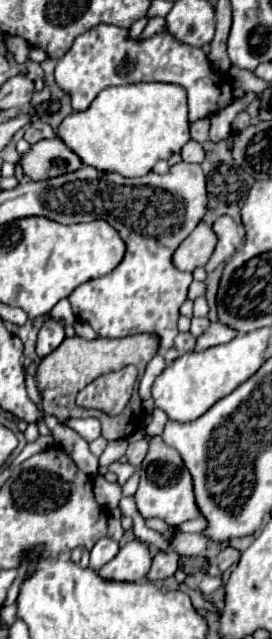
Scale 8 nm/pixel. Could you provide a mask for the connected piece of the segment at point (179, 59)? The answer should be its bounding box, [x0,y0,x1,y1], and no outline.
[54,24,232,122]

